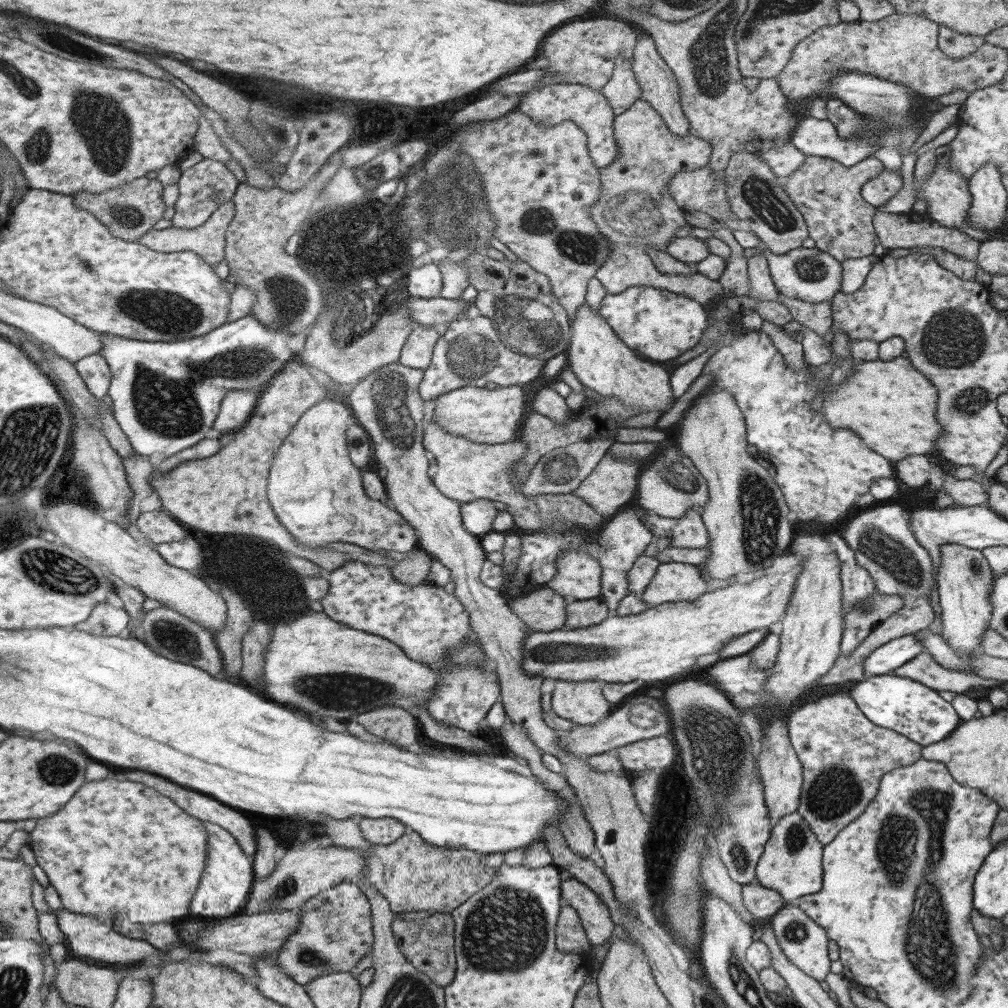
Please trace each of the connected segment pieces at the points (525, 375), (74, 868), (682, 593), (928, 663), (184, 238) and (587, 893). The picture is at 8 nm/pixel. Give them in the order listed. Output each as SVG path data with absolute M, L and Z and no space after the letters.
M479 315L472 319L453 320L434 344L429 366L422 371L418 393L423 400L433 400L437 395L473 382L493 382L498 387L523 385L540 377L542 366L543 361L526 357L508 347L498 333L493 317Z
M106 778L87 782L75 794L73 800L75 802L69 802L59 814L55 814L55 818L51 816L43 818L43 820L37 820L35 828L29 834L31 850L34 852L36 862L47 874L50 884L58 890L64 908L77 914L103 916L102 920L109 920L109 924L111 924L111 918L115 918L117 914L125 914L125 912L129 916L131 916L131 912L137 912L140 924L148 922L151 925L171 923L173 920L177 920L177 918L185 919L189 917L190 900L198 887L201 871L206 859L207 833L202 825L202 821L193 815L187 815L183 808L179 807L179 804L175 804L172 798L161 794L157 789L147 786L144 782L135 782L129 778Z
M670 561L659 563L639 597L648 606L655 607L666 602L695 600L706 590L697 565Z
M921 652L893 670L896 676L919 682L934 691L950 691L956 695L969 694L977 687L999 689L1001 682L986 680L965 671L943 669L928 652Z
M232 202L223 203L218 210L211 214L208 221L195 229L172 227L164 230L153 230L149 234L144 234L138 242L151 247L151 250L158 251L159 253L193 252L194 254L201 255L211 267L215 267L224 259L225 232L229 222L233 220L233 214L235 214L235 209L233 209Z
M575 878L560 882L560 897L575 909L591 946L605 944L616 930L609 910L601 899Z

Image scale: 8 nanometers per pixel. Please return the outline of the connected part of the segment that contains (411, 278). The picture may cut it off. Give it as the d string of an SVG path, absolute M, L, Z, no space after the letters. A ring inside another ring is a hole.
M434 263L423 265L417 269L411 269L404 290L406 296L419 298L437 297L441 290L442 278Z

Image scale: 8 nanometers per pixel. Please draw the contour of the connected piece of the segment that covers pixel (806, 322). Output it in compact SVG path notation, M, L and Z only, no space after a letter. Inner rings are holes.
M777 295L774 298L779 304L787 307L791 321L795 321L802 328L814 331L820 338L830 329L831 309L830 301L803 302L787 296Z

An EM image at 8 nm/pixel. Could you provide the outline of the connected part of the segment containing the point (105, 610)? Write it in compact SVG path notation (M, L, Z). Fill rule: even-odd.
M105 602L97 605L90 617L80 622L76 628L99 636L117 636L121 635L121 632L127 633L127 626L131 619L132 616L125 607L115 608Z

